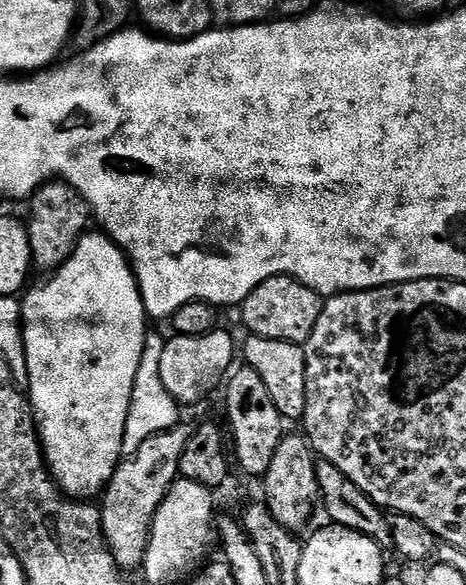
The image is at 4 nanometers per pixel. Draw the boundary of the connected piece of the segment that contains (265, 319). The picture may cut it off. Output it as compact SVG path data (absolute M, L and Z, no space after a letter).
M277 274L271 280L263 280L263 284L259 284L259 288L255 288L250 292L244 302L241 303L243 308L243 326L244 329L249 329L248 333L250 335L259 338L304 344L311 336L311 332L319 320L322 305L322 295L316 294L310 286L305 286L294 278L288 278L285 274Z

